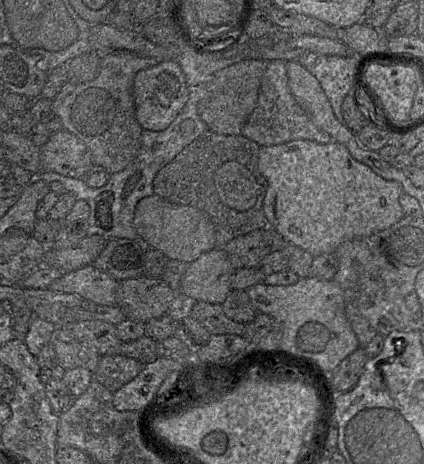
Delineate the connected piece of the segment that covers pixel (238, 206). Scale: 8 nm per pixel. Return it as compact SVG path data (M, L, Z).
M207 130L183 148L153 179L154 194L176 204L194 206L204 211L215 226L216 249L233 239L268 227L263 210L266 179L258 170L260 146L242 135L223 135Z

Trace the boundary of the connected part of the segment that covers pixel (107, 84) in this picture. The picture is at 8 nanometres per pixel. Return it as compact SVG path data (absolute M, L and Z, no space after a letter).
M110 53L106 55L100 55L100 67L99 73L95 79L85 83L73 83L73 82L66 82L58 94L52 100L52 113L58 116L62 122L63 128L68 130L69 132L76 135L79 139L81 139L87 148L90 151L92 164L101 166L104 168L110 175L120 172L121 170L125 169L137 156L138 150L140 148L140 140L143 128L140 126L136 119L135 113L135 105L134 105L134 98L133 98L133 80L137 72L140 70L146 69L157 63L163 61L157 61L154 58L149 57L142 57L138 56L135 53Z

